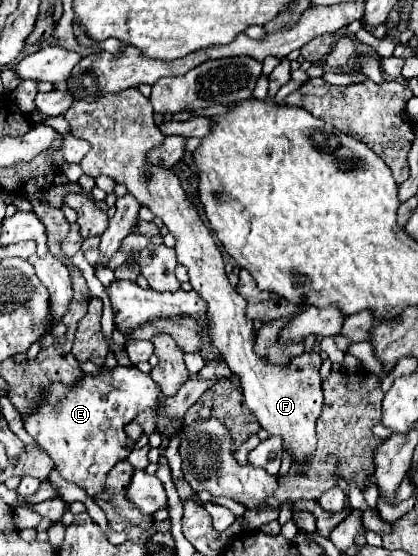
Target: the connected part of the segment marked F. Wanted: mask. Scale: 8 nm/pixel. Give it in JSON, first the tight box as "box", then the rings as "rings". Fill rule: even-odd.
{"box":[65,89,323,467],"rings":[[[125,89],[117,95],[103,95],[93,103],[73,101],[73,105],[65,111],[65,119],[73,129],[73,137],[91,143],[89,153],[79,163],[83,173],[89,177],[109,175],[117,183],[123,183],[127,191],[135,195],[141,205],[147,205],[153,215],[161,217],[169,233],[175,235],[177,261],[189,269],[189,283],[209,307],[205,315],[211,319],[211,327],[207,331],[209,341],[223,353],[229,369],[241,379],[247,407],[255,413],[259,425],[269,433],[269,437],[277,435],[283,439],[283,449],[291,455],[295,467],[303,465],[317,445],[315,419],[319,417],[323,405],[319,377],[321,357],[319,353],[303,353],[289,365],[277,367],[261,361],[261,357],[253,353],[253,323],[245,319],[245,299],[229,283],[221,251],[209,227],[201,221],[175,171],[165,169],[163,165],[151,165],[145,159],[145,155],[153,147],[161,147],[161,141],[165,139],[153,123],[153,107],[149,99],[137,89]]]}

